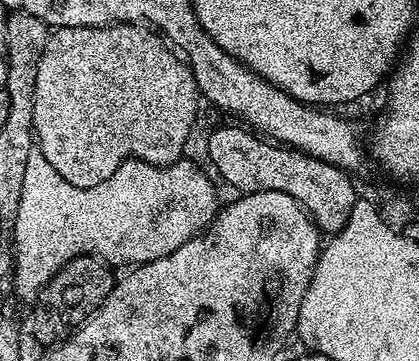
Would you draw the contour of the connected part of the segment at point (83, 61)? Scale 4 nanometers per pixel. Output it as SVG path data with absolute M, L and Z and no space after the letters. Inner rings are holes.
M118 22L115 26L99 26L98 28L70 28L61 26L53 29L46 40L46 48L38 60L38 80L34 80L34 120L32 132L35 145L46 156L50 168L62 176L70 184L78 188L94 188L94 184L102 184L102 180L110 180L114 172L129 158L137 158L149 162L152 166L169 166L171 162L181 161L184 145L192 134L192 125L196 122L196 113L202 107L200 89L192 75L187 61L157 31L143 25L130 22Z

